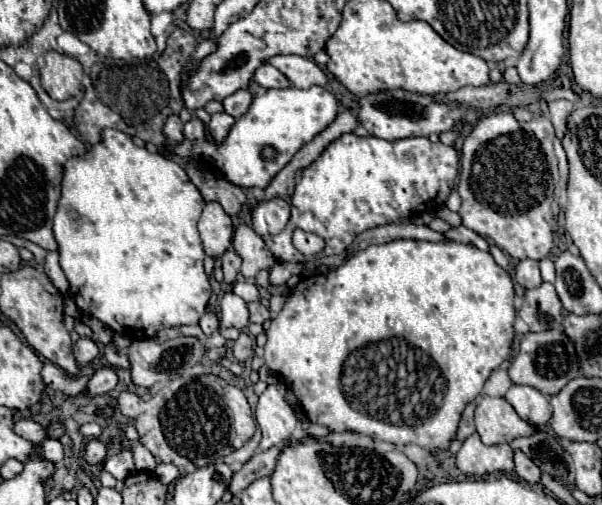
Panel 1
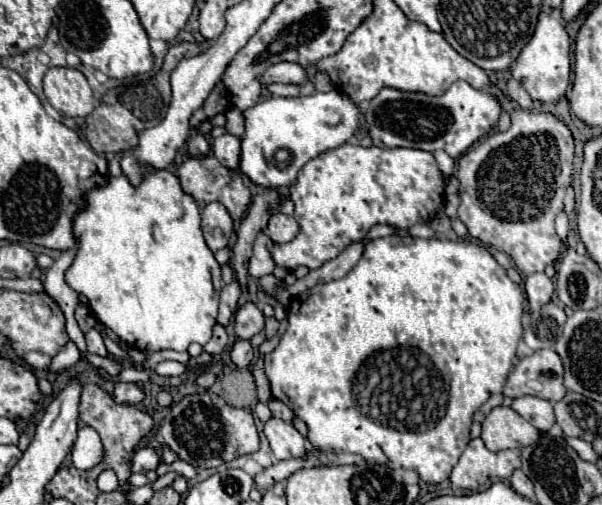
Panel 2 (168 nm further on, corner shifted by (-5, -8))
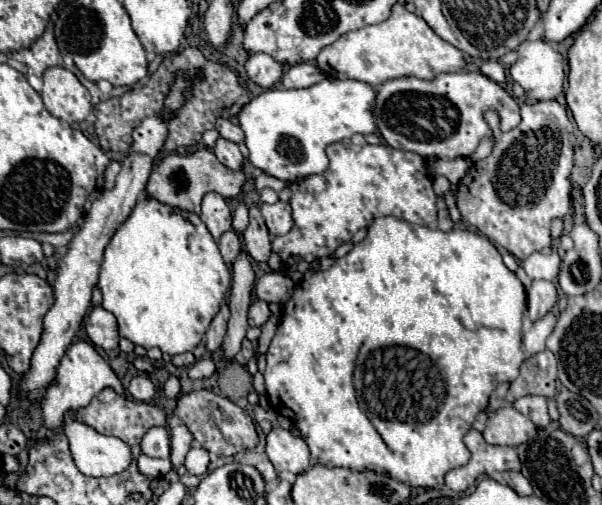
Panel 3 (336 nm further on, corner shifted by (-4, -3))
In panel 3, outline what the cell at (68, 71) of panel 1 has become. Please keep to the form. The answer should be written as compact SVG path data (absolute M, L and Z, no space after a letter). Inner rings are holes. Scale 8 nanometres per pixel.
M48 68L42 76L42 100L46 110L68 124L82 122L92 110L90 94L80 80L66 68Z

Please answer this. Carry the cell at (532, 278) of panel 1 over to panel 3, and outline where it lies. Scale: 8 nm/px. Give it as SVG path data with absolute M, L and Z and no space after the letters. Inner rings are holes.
M534 280L528 288L528 318L532 322L540 320L546 312L550 312L556 306L558 294L556 286L548 280Z

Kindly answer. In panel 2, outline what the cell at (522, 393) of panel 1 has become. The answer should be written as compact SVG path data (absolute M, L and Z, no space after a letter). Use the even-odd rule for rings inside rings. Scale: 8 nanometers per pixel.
M525 395L525 397L513 399L511 407L539 431L549 431L555 425L553 403L547 399Z

